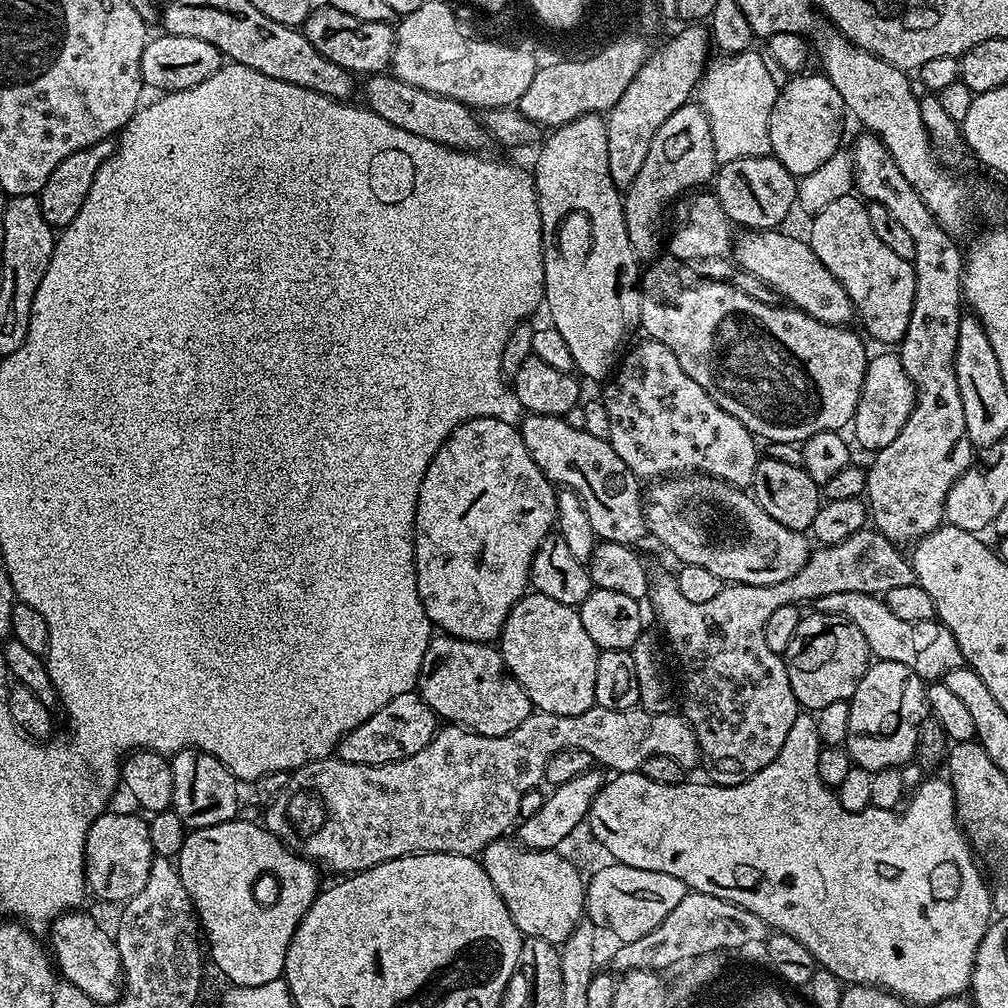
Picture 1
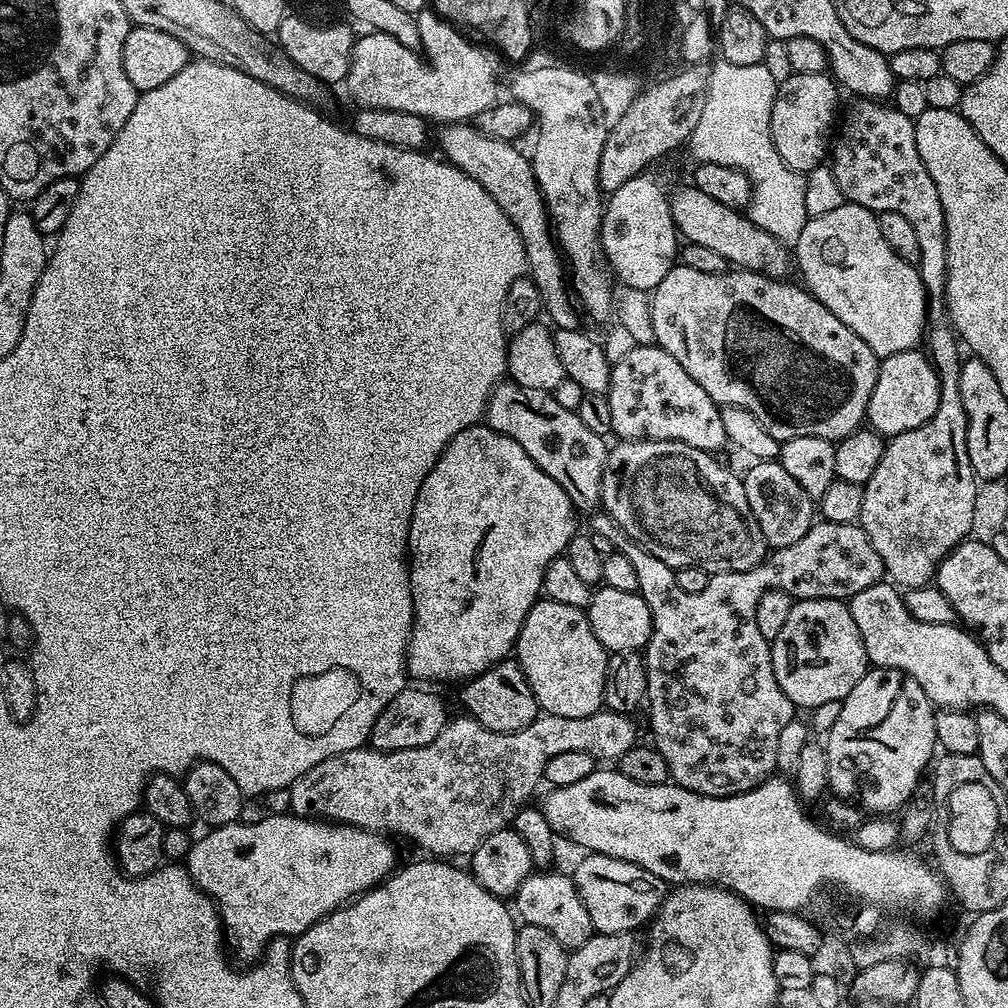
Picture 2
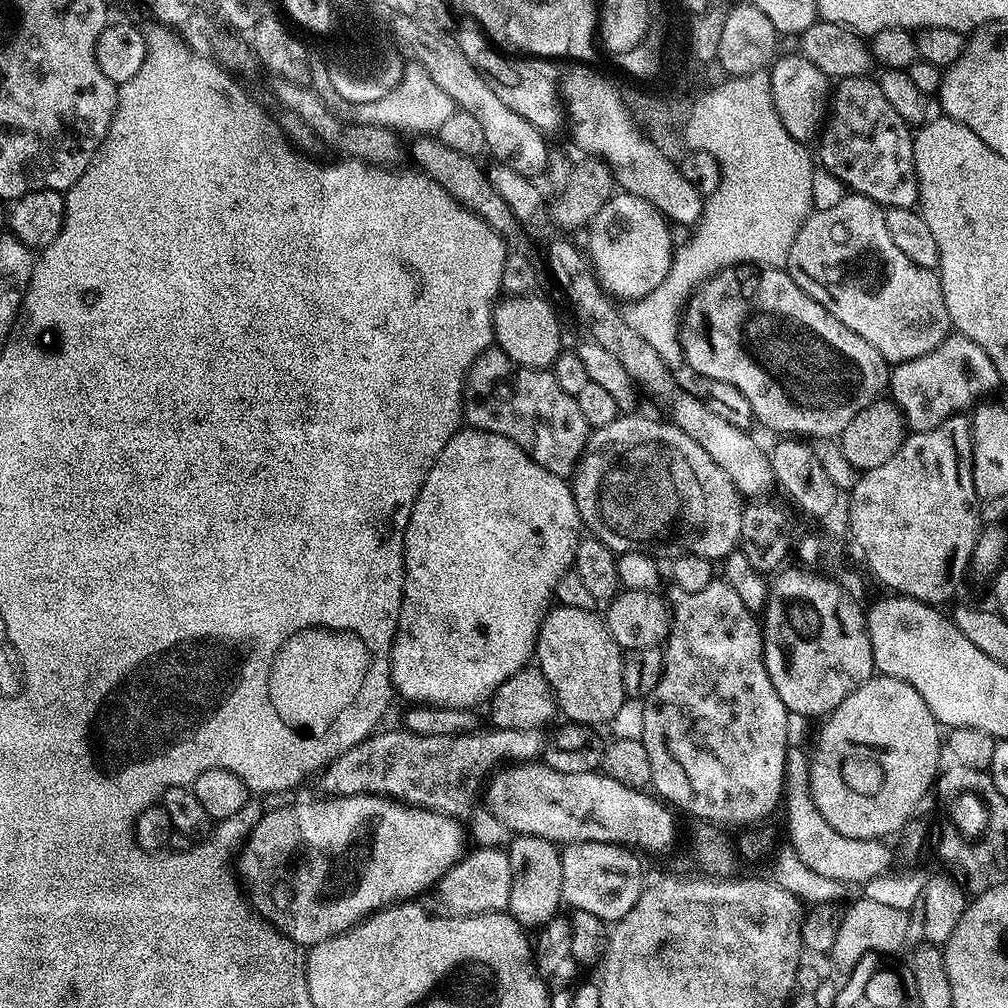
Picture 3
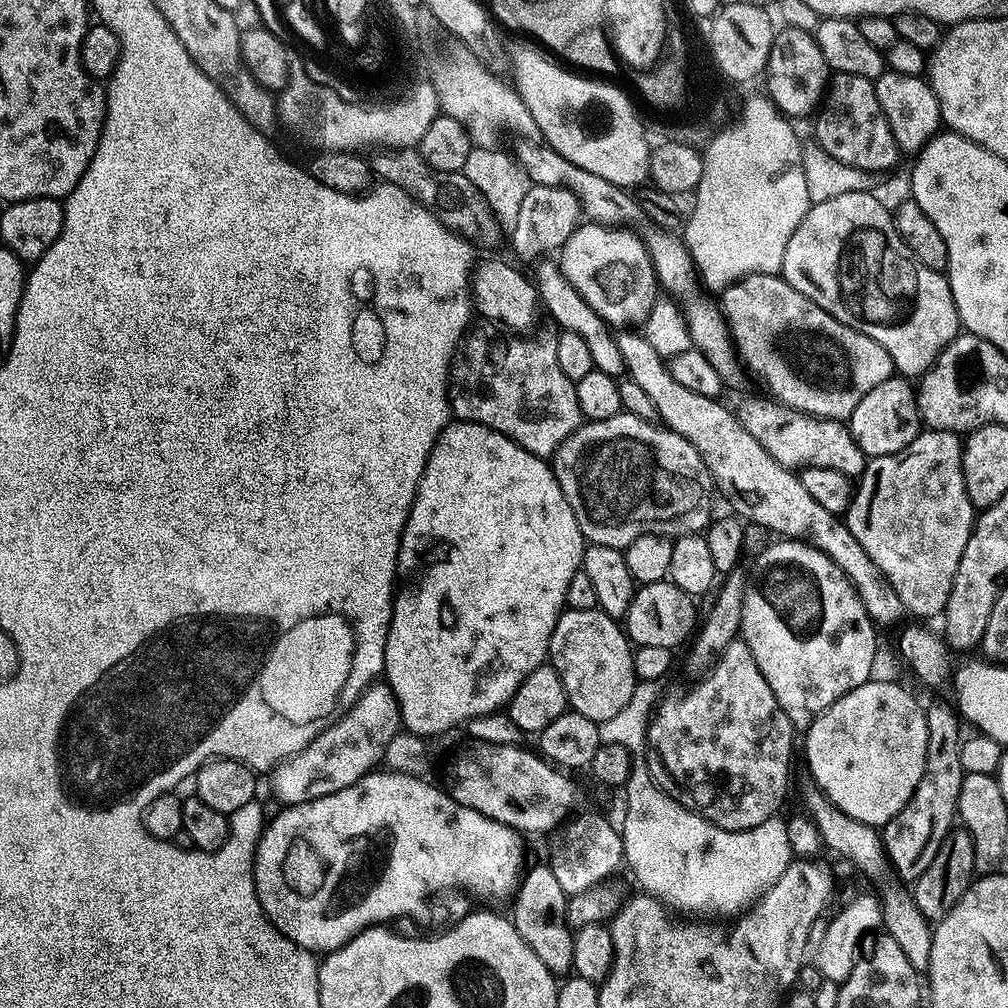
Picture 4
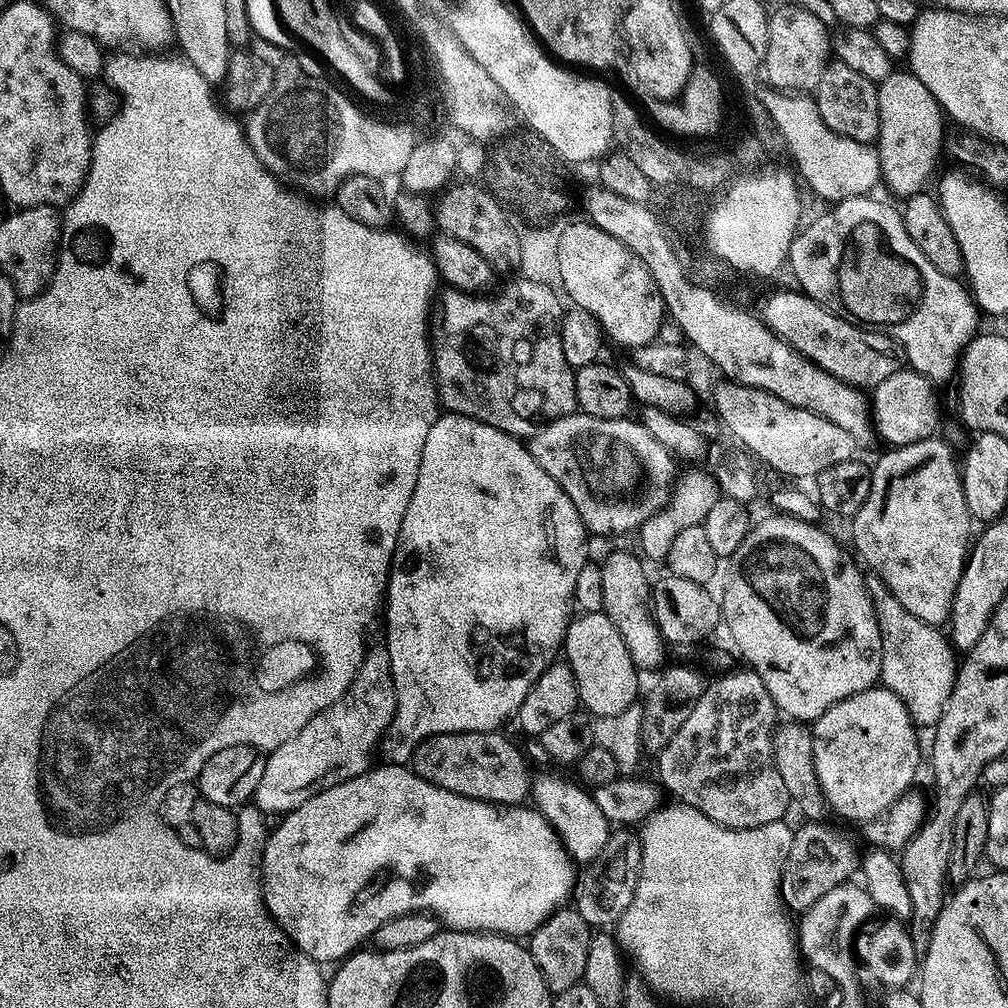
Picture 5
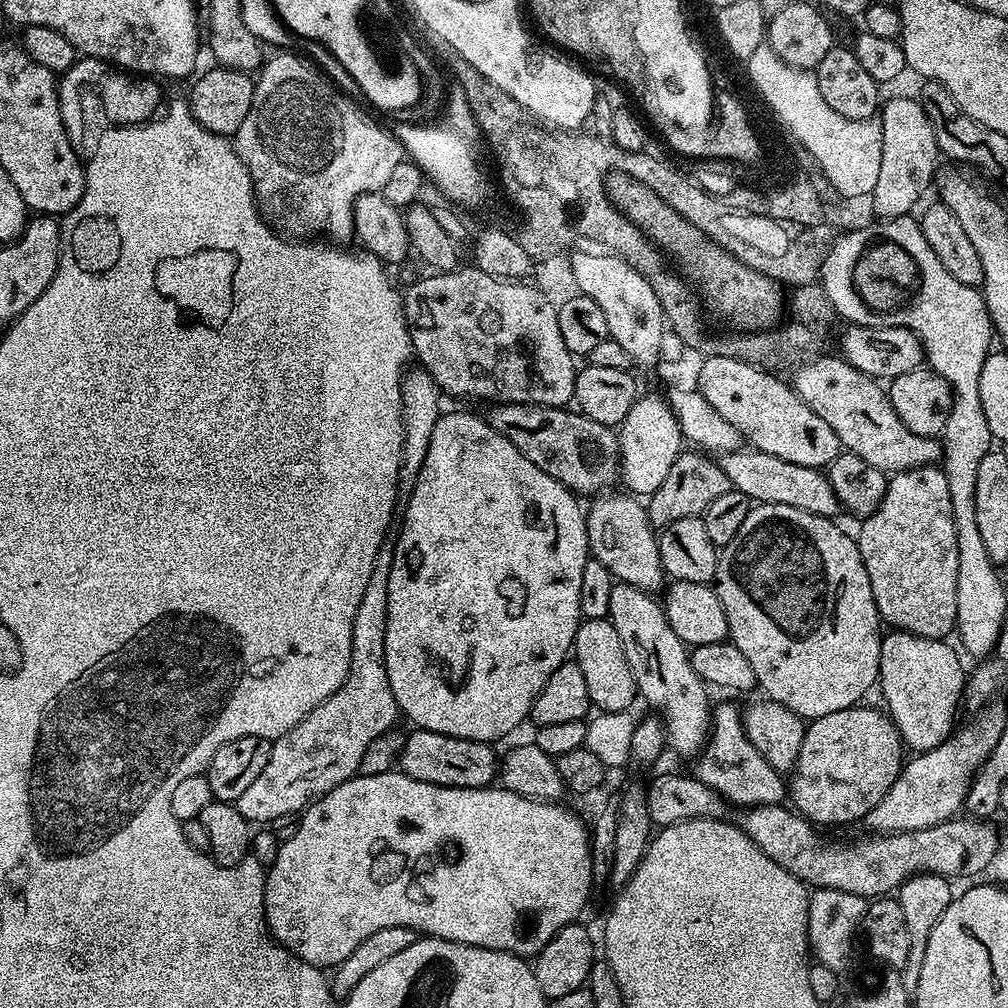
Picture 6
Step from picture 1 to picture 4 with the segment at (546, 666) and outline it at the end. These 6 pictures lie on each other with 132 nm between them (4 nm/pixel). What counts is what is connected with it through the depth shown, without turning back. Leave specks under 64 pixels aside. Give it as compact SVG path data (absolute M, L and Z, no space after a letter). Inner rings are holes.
M599 607L590 610L568 608L560 613L558 622L552 631L548 660L562 678L562 686L568 695L571 711L599 722L612 717L613 714L618 714L618 710L622 710L622 706L630 702L630 694L634 694L638 677L635 672L633 653L634 648L625 629L613 617L601 612Z

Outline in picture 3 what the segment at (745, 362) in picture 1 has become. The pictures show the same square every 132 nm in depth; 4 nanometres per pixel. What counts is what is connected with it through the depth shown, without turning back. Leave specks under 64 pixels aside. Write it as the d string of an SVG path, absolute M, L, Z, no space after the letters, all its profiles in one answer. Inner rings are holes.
M736 266L717 272L696 288L685 304L684 312L680 315L680 346L684 351L687 367L695 371L700 368L697 373L704 375L704 348L712 352L712 328L716 328L716 340L720 340L720 328L732 328L736 336L744 332L748 348L752 348L752 352L756 352L756 356L760 356L760 360L764 360L764 364L768 364L768 368L772 368L772 372L776 372L776 376L780 376L780 380L788 384L792 400L796 400L796 404L804 408L804 416L800 416L800 408L796 408L796 404L784 404L784 412L788 412L788 416L784 416L784 420L768 420L768 426L776 424L776 432L779 428L800 428L796 435L800 438L839 437L846 426L850 426L850 418L854 418L858 410L866 410L866 406L873 404L887 389L890 379L889 361L878 350L874 350L874 346L870 346L870 342L866 342L862 334L850 330L850 326L842 326L842 322L838 322L834 314L830 314L814 298L810 298L810 294L802 291L788 277L787 271L761 267L745 280L740 272L743 271ZM812 320L820 320L820 328L824 328L824 344L816 344L816 332L808 336L808 328L816 328Z

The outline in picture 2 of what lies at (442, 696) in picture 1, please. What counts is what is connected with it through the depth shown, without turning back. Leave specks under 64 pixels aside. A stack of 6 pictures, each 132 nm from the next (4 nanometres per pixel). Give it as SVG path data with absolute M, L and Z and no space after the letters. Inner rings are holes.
M515 659L501 660L482 674L472 677L461 688L464 688L460 692L463 711L491 732L517 732L530 726L530 722L537 718L538 705L530 690L530 682L526 682L526 674Z

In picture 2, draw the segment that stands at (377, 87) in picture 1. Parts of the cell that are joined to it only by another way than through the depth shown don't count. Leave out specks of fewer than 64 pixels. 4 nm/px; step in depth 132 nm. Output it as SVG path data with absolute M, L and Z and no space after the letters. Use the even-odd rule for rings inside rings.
M468 122L440 124L438 130L440 133L437 136L435 133L434 140L440 143L440 148L444 151L441 152L443 159L455 164L470 178L474 178L474 182L478 182L478 186L482 186L482 190L486 190L486 194L490 194L494 202L498 202L506 218L510 218L510 222L518 230L522 246L526 250L527 275L537 286L543 311L549 316L547 319L556 328L577 327L578 308L570 295L566 264L554 239L548 207L544 205L540 187L534 178L531 159L525 153L523 156L513 141L490 138L490 134L482 134Z

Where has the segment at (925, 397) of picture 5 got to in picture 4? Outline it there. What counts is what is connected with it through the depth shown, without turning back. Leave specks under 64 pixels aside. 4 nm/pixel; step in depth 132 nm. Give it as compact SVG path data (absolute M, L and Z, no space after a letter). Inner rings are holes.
M893 376L882 382L882 386L874 386L874 390L870 390L870 394L866 394L854 407L846 423L854 442L864 451L865 457L897 453L908 446L922 428L913 385L905 377Z

